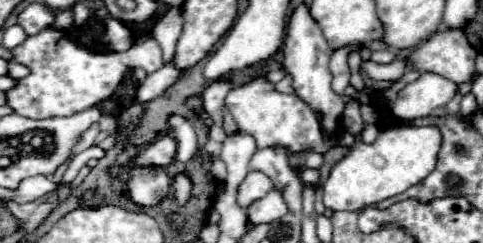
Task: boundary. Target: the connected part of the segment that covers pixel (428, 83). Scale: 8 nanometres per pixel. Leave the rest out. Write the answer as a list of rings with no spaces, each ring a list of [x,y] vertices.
[[[421,73],[421,77],[405,85],[391,109],[391,115],[399,121],[415,121],[443,107],[457,93],[457,85],[437,73]]]

